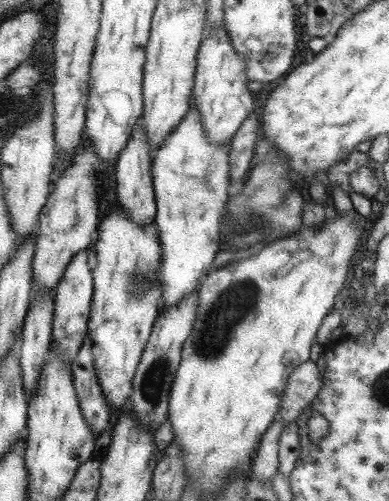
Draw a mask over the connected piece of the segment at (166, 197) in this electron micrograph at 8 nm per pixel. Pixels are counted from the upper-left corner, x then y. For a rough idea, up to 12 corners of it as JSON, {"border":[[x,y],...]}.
{"border":[[187,112],[153,152],[163,310],[219,252],[229,144]]}

